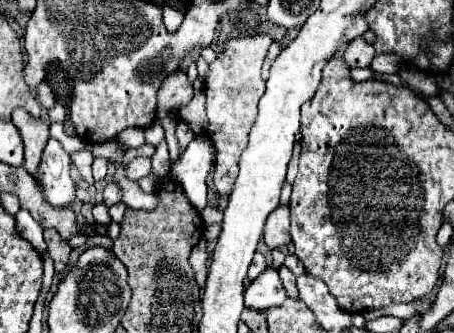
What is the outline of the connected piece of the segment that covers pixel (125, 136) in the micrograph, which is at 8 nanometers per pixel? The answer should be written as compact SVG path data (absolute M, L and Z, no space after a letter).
M127 128L125 132L119 134L119 140L129 148L139 148L145 144L145 136L141 128Z

